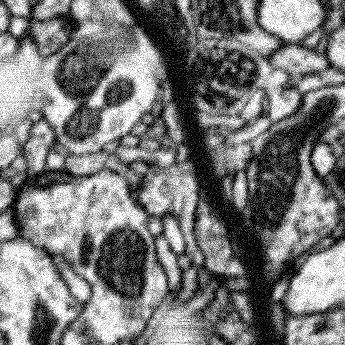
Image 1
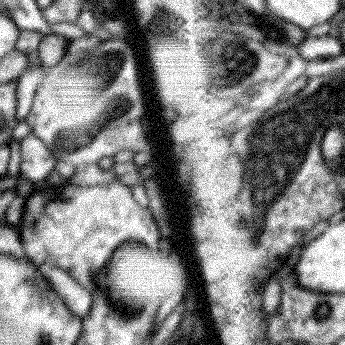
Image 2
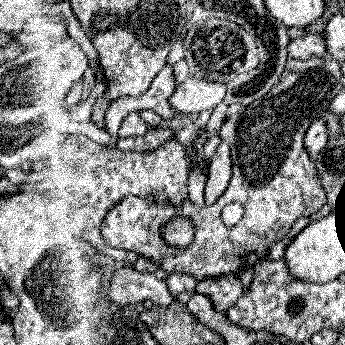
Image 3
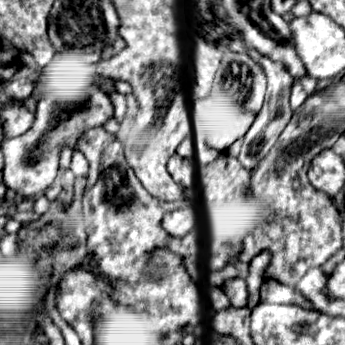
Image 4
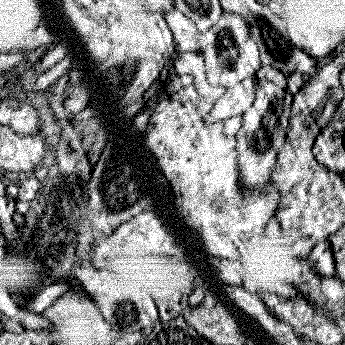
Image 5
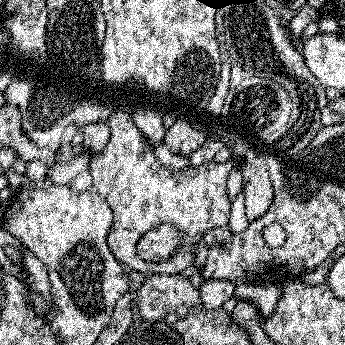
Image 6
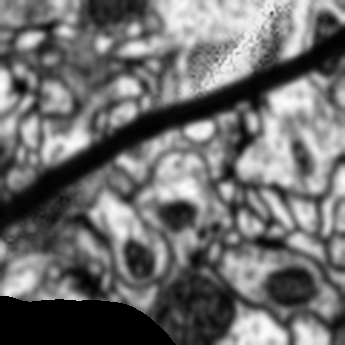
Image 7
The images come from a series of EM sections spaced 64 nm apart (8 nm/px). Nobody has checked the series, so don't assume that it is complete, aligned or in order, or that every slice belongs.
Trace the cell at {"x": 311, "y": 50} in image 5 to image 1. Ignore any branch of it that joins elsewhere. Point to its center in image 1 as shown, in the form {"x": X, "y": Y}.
{"x": 292, "y": 14}

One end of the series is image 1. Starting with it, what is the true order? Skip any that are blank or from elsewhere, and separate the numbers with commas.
1, 2, 3, 6, 4, 7, 5

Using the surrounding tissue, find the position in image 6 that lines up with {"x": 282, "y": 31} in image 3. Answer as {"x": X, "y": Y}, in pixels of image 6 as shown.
{"x": 318, "y": 89}

